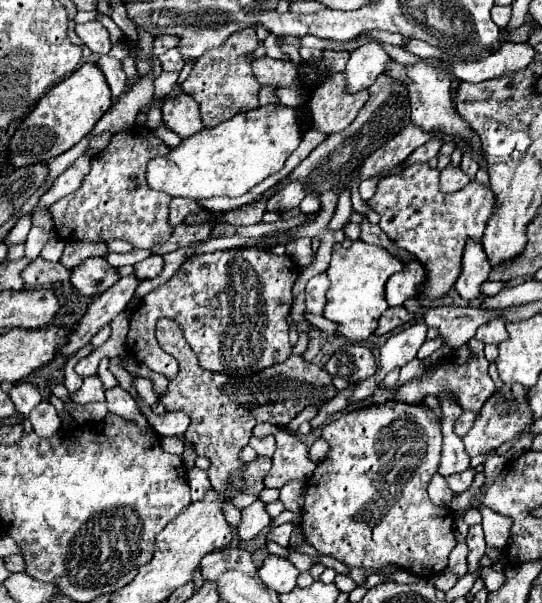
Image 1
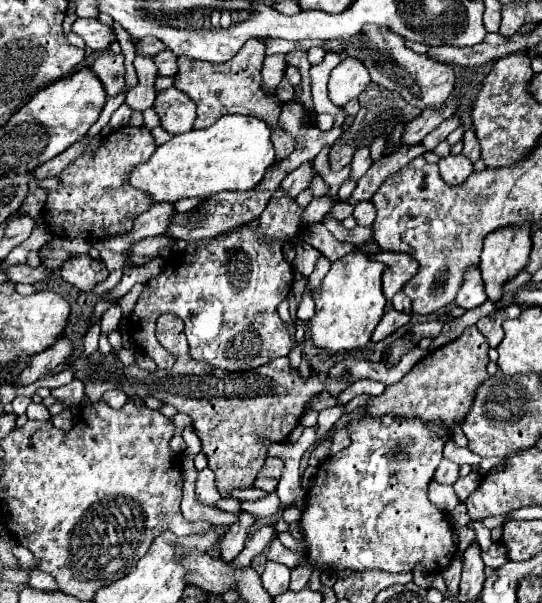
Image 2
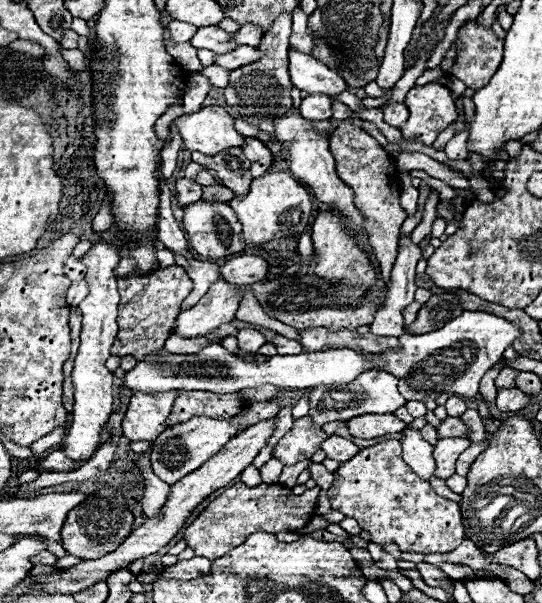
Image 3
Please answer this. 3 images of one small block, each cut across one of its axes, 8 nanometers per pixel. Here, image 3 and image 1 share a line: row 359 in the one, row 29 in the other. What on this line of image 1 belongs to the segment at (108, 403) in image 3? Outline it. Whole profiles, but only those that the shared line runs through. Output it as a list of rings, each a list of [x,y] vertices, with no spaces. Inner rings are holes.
[[[86,22],[86,24],[78,24],[76,26],[76,34],[80,36],[80,40],[98,56],[102,54],[108,54],[110,48],[112,48],[112,42],[110,42],[110,34],[108,30],[100,24],[100,22]]]

